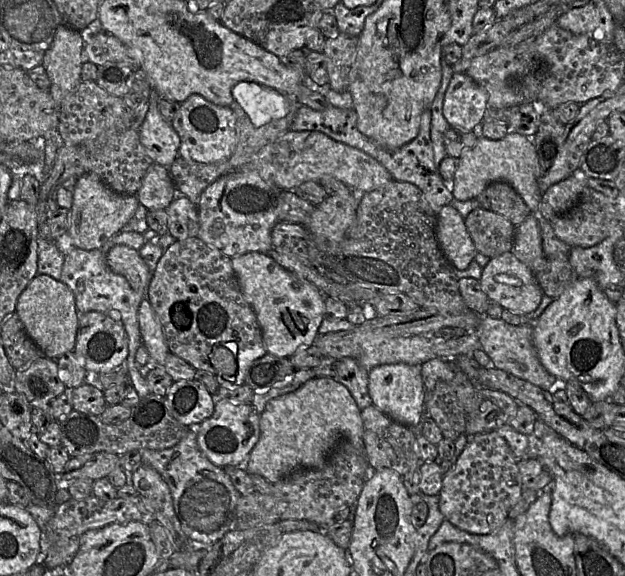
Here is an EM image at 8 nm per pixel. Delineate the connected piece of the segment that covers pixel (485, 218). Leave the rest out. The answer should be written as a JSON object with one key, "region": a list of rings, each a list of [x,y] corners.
{"region":[[[477,208],[464,219],[477,252],[494,258],[513,249],[515,226],[505,217]]]}

